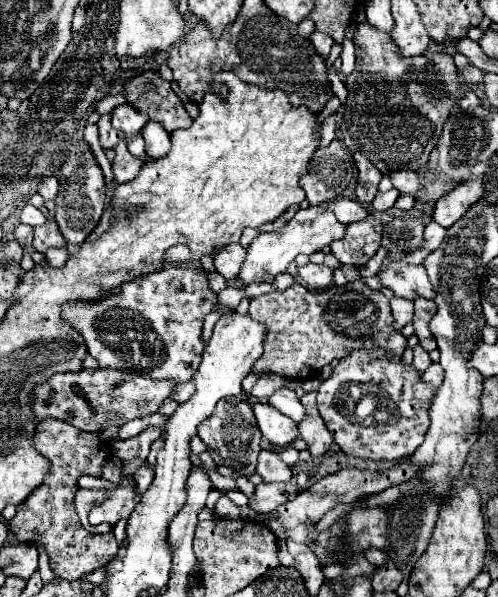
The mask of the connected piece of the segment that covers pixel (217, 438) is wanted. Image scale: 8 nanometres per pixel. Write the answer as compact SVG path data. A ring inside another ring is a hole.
M227 397L225 401L219 401L215 405L213 415L199 425L199 437L201 441L219 453L225 467L233 469L237 475L253 475L257 467L257 455L261 451L261 431L257 429L257 419L253 417L253 407L247 403L247 399L239 397Z

